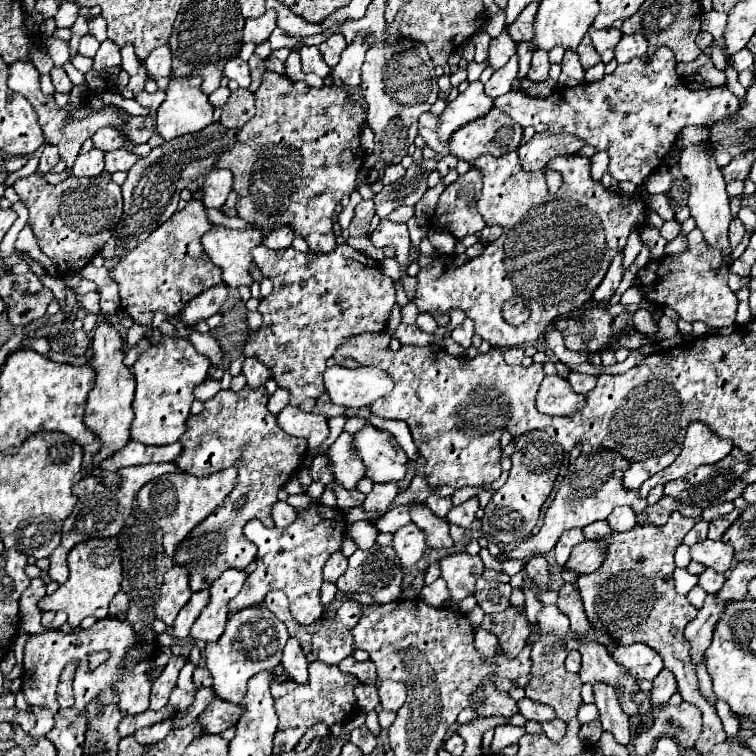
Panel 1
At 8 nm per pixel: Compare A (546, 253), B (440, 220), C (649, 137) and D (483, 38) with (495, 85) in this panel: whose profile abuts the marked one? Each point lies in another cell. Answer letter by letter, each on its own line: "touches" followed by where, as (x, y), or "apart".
A: apart
B: apart
C: touches (502, 95)
D: apart

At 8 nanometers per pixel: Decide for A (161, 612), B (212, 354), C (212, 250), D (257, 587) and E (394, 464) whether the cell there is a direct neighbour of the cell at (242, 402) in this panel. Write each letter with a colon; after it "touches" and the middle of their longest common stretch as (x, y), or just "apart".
A: touches (189, 574)
B: apart
C: apart
D: touches (253, 542)
E: apart

